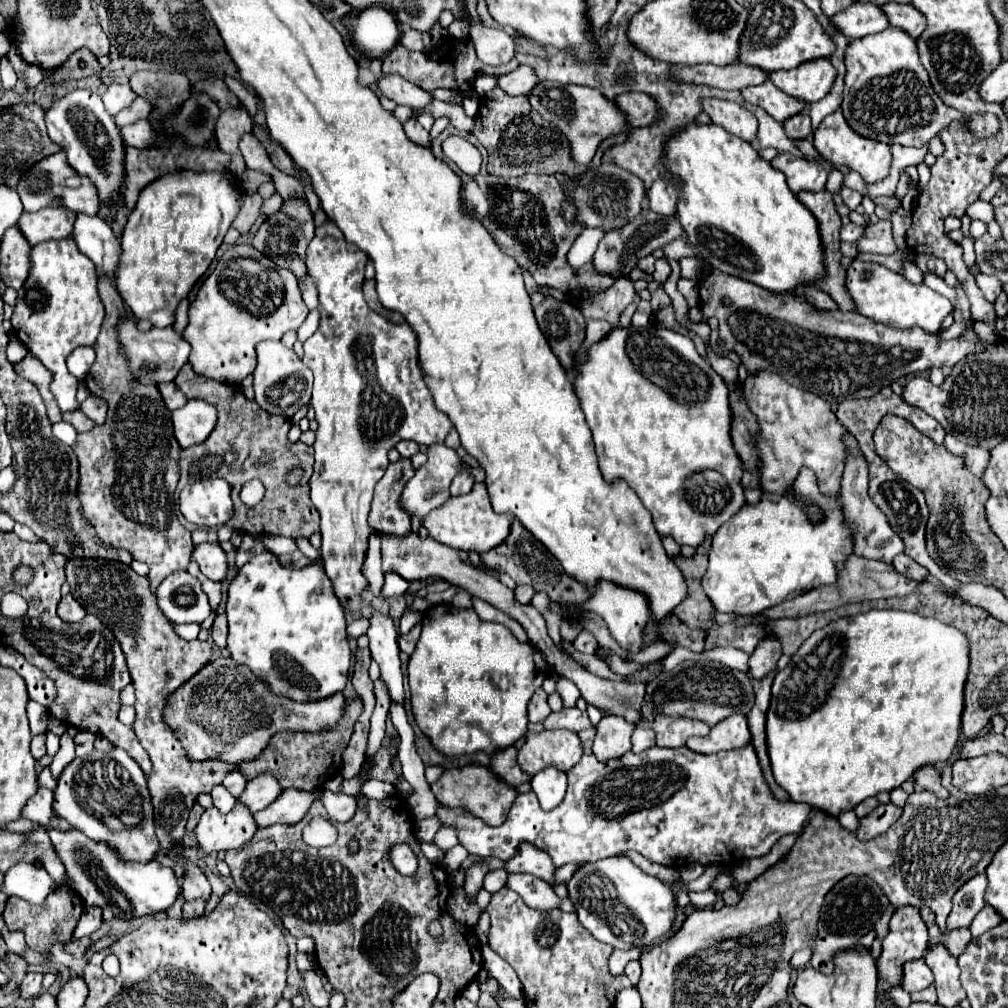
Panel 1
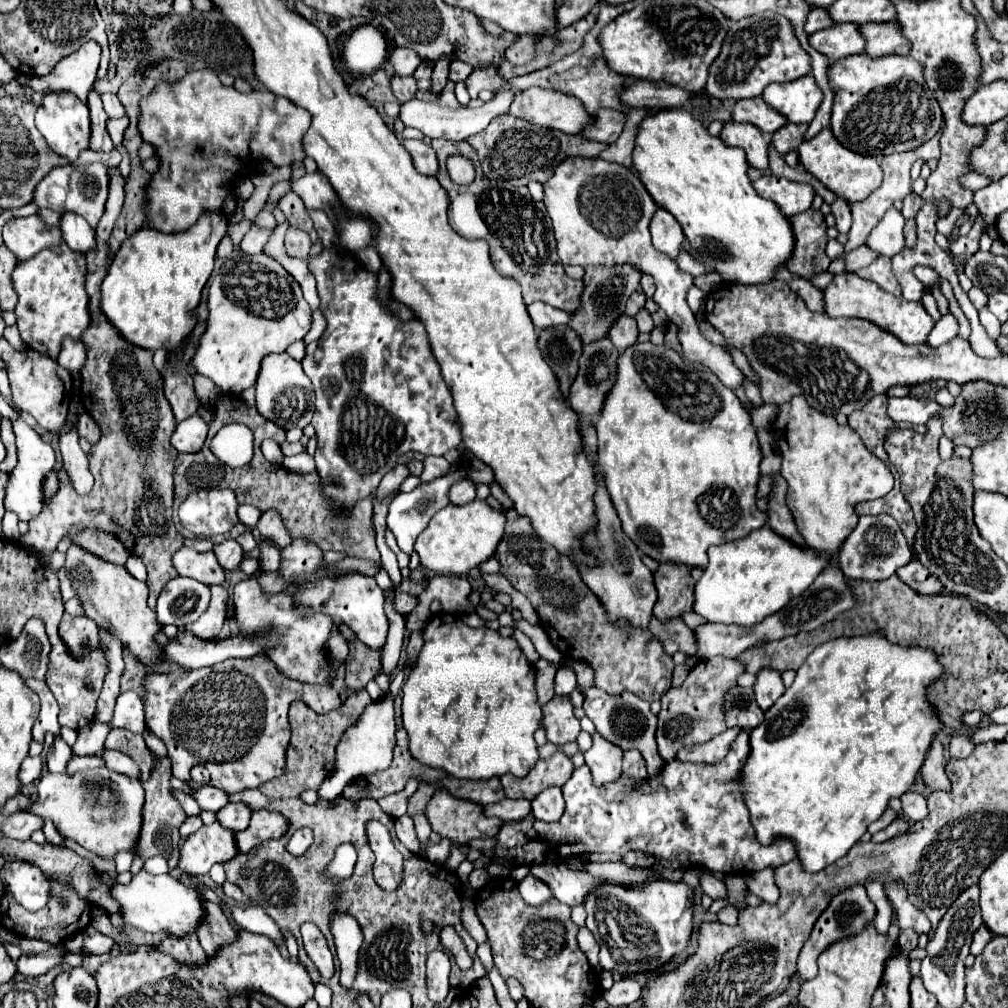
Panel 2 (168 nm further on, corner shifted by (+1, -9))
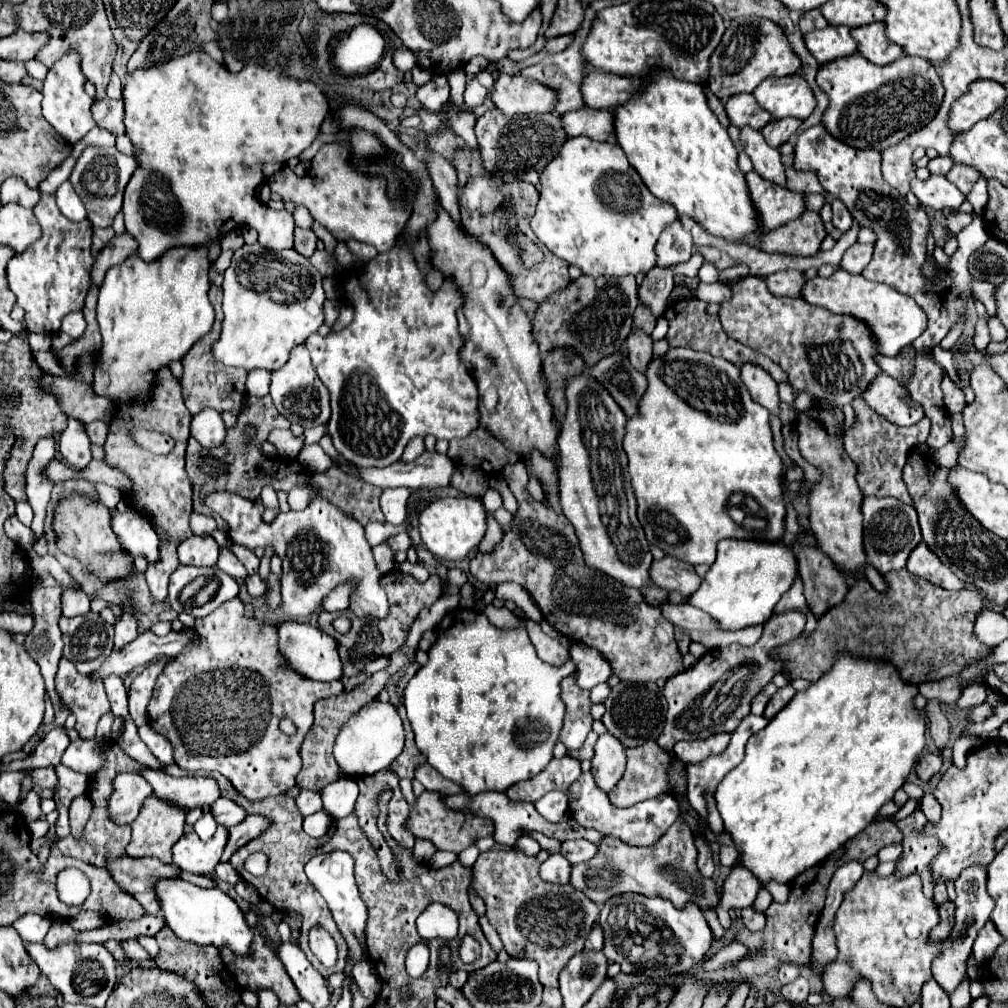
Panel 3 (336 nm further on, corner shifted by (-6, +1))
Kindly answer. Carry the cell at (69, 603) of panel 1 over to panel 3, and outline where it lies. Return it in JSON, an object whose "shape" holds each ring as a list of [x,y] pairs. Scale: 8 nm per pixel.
{"shape":[[[98,613],[78,617],[60,617],[60,631],[64,639],[64,657],[70,659],[80,673],[100,669],[100,661],[112,651],[114,627]]]}

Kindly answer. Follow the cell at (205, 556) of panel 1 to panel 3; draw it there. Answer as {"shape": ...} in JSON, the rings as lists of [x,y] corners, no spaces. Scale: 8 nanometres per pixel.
{"shape":[[[212,535],[188,537],[178,545],[178,559],[182,565],[198,565],[198,567],[214,567],[218,563],[220,547],[216,545]]]}

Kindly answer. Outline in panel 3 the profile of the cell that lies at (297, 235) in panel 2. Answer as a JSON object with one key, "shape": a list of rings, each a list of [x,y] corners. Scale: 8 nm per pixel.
{"shape":[[[296,227],[294,229],[294,249],[304,255],[304,257],[310,257],[316,249],[316,241],[318,237],[314,235],[314,231],[310,229],[302,229],[302,227]]]}

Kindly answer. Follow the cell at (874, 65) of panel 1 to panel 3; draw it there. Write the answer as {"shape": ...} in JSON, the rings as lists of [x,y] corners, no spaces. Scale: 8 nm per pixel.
{"shape":[[[854,53],[822,65],[816,81],[830,97],[822,121],[824,127],[836,139],[856,149],[884,151],[900,143],[904,137],[926,127],[936,117],[944,99],[944,87],[936,67],[926,59],[908,55],[896,59],[892,65],[880,67]]]}

